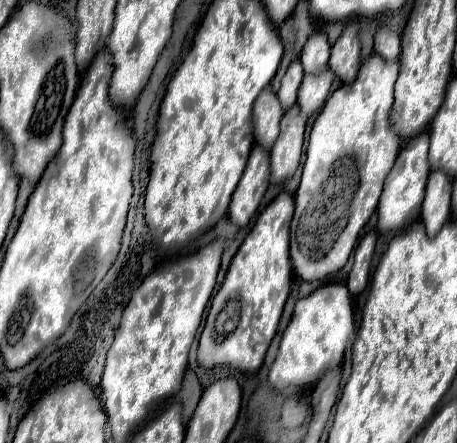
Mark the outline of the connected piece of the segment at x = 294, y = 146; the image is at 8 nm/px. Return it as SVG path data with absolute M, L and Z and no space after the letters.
M292 106L282 116L280 124L280 136L272 146L270 152L270 182L278 184L286 178L290 178L300 162L302 154L302 142L304 142L304 130L306 130L306 118L300 114L298 106Z

